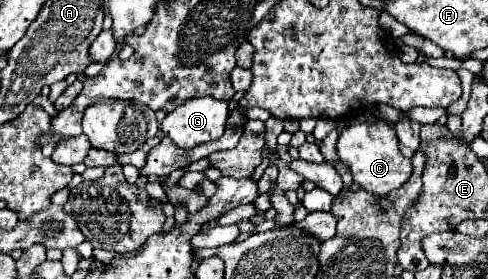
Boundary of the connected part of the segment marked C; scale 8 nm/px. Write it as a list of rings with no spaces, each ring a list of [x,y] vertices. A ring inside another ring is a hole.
[[[386,121],[348,125],[336,141],[336,153],[340,161],[346,163],[348,169],[352,171],[352,177],[356,183],[362,189],[380,197],[398,189],[402,183],[408,181],[412,173],[412,163],[400,153],[396,131]]]

